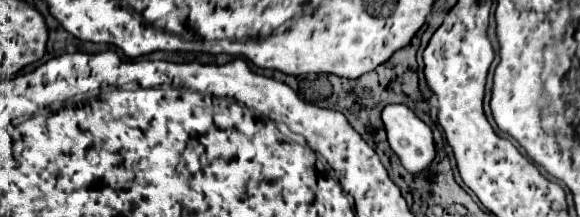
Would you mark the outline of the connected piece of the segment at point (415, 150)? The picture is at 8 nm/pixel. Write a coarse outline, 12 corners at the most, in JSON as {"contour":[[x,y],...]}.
{"contour":[[408,106],[382,112],[390,148],[416,174],[434,160],[432,130]]}

